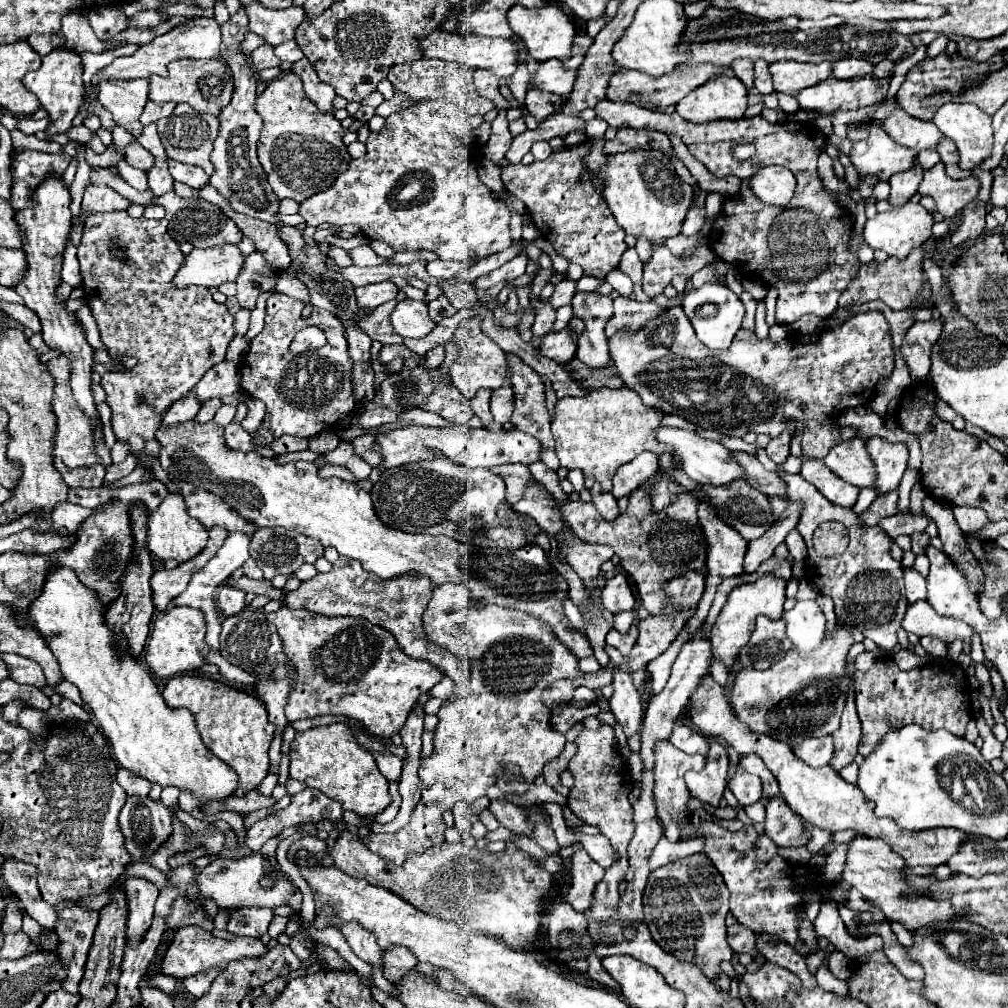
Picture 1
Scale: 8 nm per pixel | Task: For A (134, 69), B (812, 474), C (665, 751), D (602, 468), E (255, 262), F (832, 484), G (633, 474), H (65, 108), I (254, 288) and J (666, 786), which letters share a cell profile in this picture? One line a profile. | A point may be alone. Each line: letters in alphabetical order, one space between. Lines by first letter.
A
B F
C J
D
E I
G
H

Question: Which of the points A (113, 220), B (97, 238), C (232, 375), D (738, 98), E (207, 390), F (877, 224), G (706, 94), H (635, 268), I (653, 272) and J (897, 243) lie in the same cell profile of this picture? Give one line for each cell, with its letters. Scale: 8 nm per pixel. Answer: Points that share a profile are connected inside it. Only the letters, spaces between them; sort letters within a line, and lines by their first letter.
A B
C E
D G
F J
H
I

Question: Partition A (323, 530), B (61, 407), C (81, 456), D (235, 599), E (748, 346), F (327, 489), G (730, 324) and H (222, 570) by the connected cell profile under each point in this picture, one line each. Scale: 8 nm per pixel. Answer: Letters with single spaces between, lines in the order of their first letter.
A F
B C
D
E
G
H

